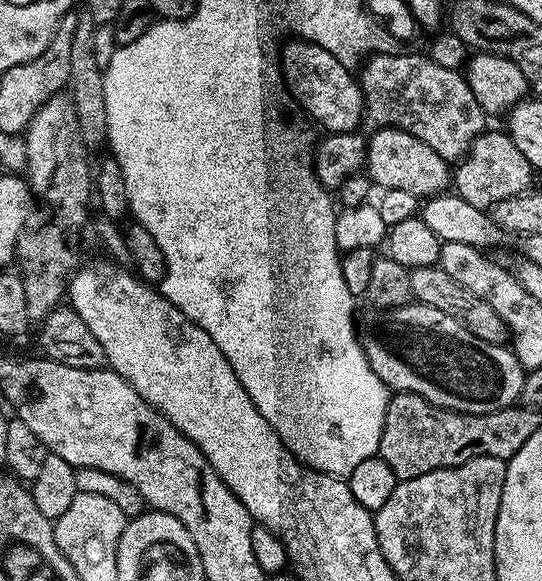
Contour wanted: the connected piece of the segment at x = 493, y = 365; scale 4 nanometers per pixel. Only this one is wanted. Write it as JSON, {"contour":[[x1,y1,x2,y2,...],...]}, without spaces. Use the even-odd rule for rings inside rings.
{"contour":[[410,303,392,309,380,308,375,314,362,314,361,340,375,374,395,393,415,393,442,409,458,413,492,413,510,409,522,398,525,370,506,344,485,343,473,335,453,315,437,311,437,307]]}

